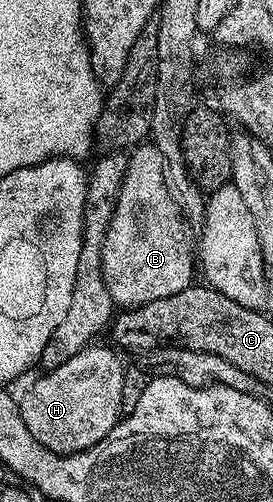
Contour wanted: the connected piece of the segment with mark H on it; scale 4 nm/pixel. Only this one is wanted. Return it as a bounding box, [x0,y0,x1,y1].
[19,343,126,455]

